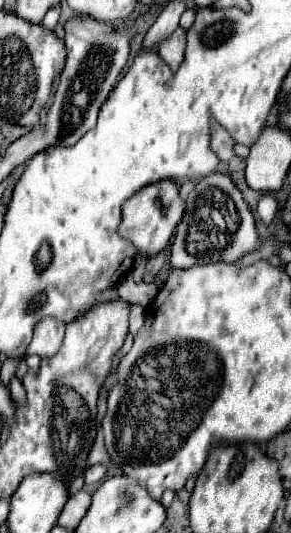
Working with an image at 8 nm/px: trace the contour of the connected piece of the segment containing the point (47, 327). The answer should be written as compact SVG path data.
M43 318L39 326L35 326L33 340L25 354L39 356L39 358L53 356L63 342L63 330L65 330L65 324L59 322L57 318Z

